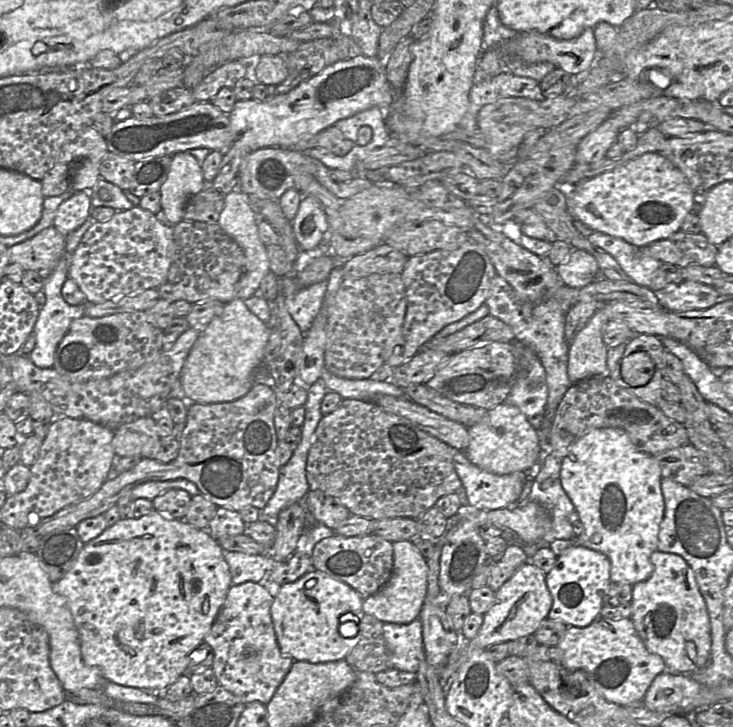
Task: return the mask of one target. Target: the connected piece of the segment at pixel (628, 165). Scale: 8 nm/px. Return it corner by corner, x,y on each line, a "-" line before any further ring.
649,152
575,184
568,189
566,204
572,217
593,231
643,247
682,231
684,218
694,210
695,194
670,160

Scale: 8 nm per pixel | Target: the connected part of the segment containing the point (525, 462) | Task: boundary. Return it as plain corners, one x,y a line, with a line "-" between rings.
501,403
488,410
475,425
468,427
469,445
464,450
466,457
476,466
497,474
506,475
528,471
541,462
539,431
516,406

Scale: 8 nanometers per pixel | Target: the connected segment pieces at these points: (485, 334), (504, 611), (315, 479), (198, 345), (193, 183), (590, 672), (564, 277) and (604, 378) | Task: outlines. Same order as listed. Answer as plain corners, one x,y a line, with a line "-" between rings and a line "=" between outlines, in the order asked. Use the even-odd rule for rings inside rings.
488,314
442,339
434,339
433,337
424,345
424,348
434,348
448,355
454,355
463,350
496,341
513,342
515,341
514,334
507,324
=
529,561
516,570
495,592
493,604
483,615
483,623
477,635
471,640
460,639
460,645
453,649
445,666
439,672
445,692
457,670
470,657
473,650
485,650
493,644
513,641
536,632
542,621
548,617
552,605
552,597
545,577
546,574
=
343,399
339,406
331,413
322,416
312,438
306,462
306,478
310,490
321,490
325,494
338,499
351,514
369,519
413,518
418,519
421,514
434,507
437,500
445,495
456,495
462,505
467,505
465,489
453,465
454,448
438,438
428,434
414,425
407,418
386,412
373,401
=
235,298
229,303
224,304
220,312
213,318
213,320
203,329
199,329
200,333
192,346
187,358
185,359
184,365
180,373
180,386
182,388
184,399
189,403
200,403
200,404
212,404
212,403
222,403
237,400
245,396
250,389
253,387
256,379
256,374
259,369
264,368
264,357
266,352
266,347
269,341
269,329
268,325
262,322
256,315
254,315
245,305
243,300
=
179,152
172,155
167,178
159,191
161,210
171,226
183,220
189,198
201,192
207,185
201,164
191,153
=
599,616
586,627
568,626
557,647
562,653
562,664
568,670
583,670
589,676
596,690
609,702
626,706
643,700
655,677
664,671
681,675
681,672
666,666
664,660
650,652
637,633
630,618
609,619
=
572,249
564,262
556,267
560,280
569,287
582,288
593,282
598,274
595,258
588,252
=
607,373
574,383
565,392
556,408
550,427
551,452
563,459
573,443
590,430
596,428
623,429
638,449
650,455
656,455
688,444
688,433
683,424
668,418
659,407
640,400
628,390
617,385

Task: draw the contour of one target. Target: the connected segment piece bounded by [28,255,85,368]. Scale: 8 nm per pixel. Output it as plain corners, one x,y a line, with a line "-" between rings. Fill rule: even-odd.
70,256
62,258
53,272
46,278
43,279
42,292
45,295
45,304
39,308
38,317
33,329
35,335
35,347
29,354
29,359
39,368
52,368
54,364
54,356
56,348
62,338
69,330
69,326
73,320
84,316
85,303
77,306
67,304
61,295
61,288
68,278
68,267
69,267

